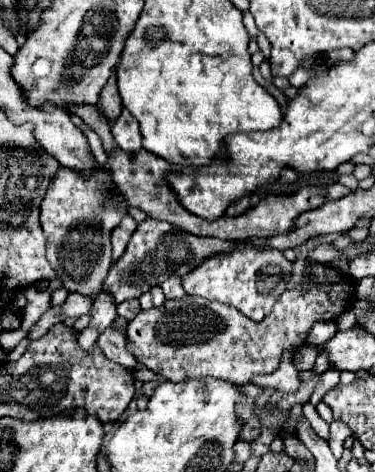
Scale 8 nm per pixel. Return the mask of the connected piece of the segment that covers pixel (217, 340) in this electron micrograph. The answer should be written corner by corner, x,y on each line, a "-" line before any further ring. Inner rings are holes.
310,264
310,268
312,276
306,276
294,290
282,292
272,312
258,324
232,306
186,296
182,300
166,300
160,308
142,310
126,326
126,348
140,364
170,382
212,376
248,384
256,374
272,374
286,348
298,350
304,346
314,322
338,320
338,316
350,310
350,280
346,276
332,280
330,274
334,270
328,270
324,264
-
304,288
306,292
302,292

